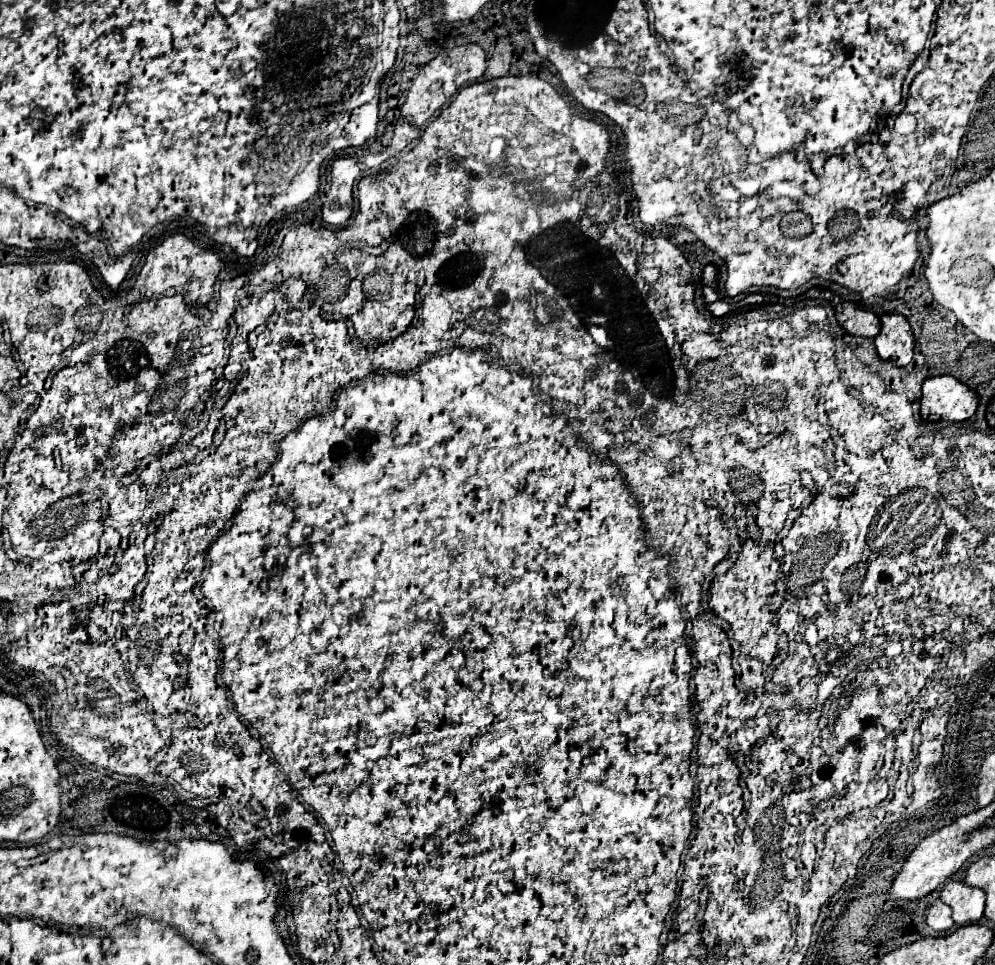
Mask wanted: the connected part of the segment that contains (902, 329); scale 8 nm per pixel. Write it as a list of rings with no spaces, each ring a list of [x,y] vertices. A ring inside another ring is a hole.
[[[883,314],[881,332],[875,336],[875,348],[881,360],[889,360],[895,366],[907,366],[913,358],[913,334],[901,314]]]

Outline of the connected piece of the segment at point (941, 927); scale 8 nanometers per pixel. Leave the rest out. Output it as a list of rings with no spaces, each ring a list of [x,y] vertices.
[[[935,900],[931,904],[931,908],[927,910],[927,924],[937,932],[951,930],[955,926],[953,918],[951,918],[951,908],[947,904],[943,904],[941,900]]]

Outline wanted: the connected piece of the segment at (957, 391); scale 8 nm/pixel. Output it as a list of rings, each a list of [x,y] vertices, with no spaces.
[[[947,374],[925,378],[921,392],[921,418],[937,414],[941,420],[963,422],[975,414],[979,402],[971,388]]]

